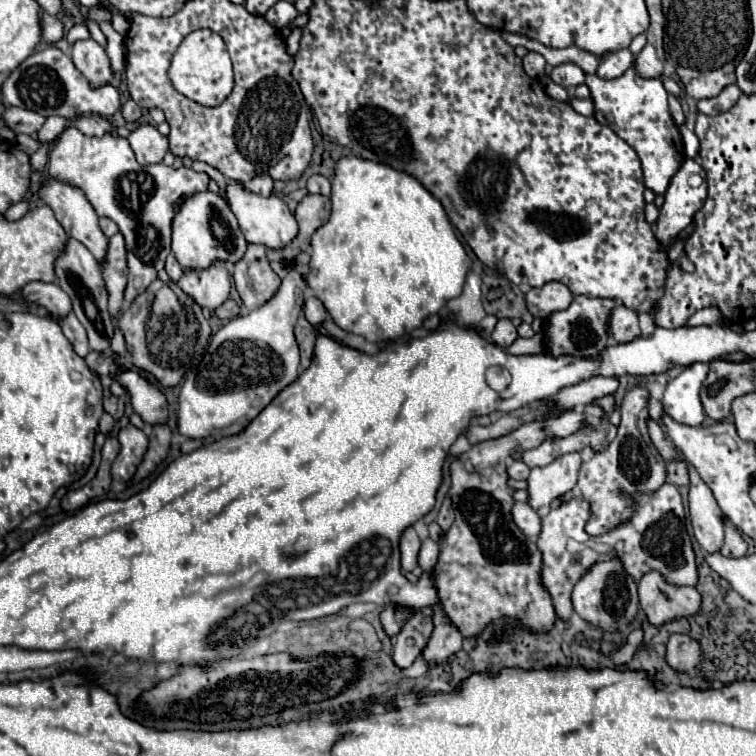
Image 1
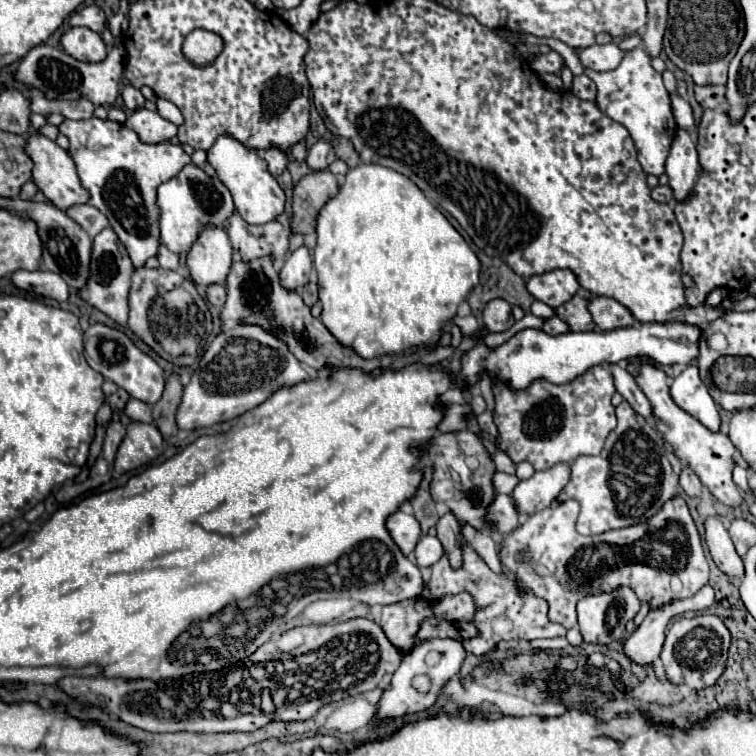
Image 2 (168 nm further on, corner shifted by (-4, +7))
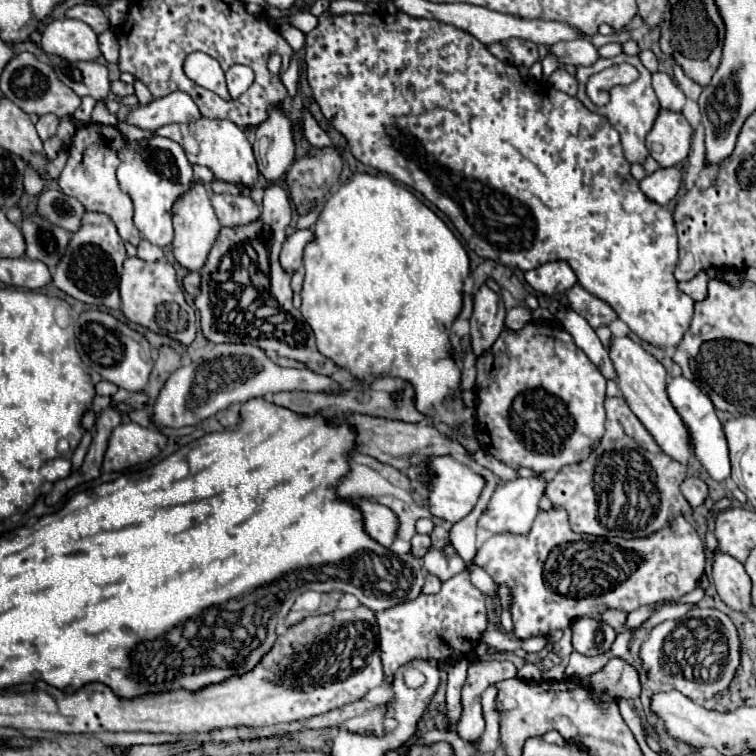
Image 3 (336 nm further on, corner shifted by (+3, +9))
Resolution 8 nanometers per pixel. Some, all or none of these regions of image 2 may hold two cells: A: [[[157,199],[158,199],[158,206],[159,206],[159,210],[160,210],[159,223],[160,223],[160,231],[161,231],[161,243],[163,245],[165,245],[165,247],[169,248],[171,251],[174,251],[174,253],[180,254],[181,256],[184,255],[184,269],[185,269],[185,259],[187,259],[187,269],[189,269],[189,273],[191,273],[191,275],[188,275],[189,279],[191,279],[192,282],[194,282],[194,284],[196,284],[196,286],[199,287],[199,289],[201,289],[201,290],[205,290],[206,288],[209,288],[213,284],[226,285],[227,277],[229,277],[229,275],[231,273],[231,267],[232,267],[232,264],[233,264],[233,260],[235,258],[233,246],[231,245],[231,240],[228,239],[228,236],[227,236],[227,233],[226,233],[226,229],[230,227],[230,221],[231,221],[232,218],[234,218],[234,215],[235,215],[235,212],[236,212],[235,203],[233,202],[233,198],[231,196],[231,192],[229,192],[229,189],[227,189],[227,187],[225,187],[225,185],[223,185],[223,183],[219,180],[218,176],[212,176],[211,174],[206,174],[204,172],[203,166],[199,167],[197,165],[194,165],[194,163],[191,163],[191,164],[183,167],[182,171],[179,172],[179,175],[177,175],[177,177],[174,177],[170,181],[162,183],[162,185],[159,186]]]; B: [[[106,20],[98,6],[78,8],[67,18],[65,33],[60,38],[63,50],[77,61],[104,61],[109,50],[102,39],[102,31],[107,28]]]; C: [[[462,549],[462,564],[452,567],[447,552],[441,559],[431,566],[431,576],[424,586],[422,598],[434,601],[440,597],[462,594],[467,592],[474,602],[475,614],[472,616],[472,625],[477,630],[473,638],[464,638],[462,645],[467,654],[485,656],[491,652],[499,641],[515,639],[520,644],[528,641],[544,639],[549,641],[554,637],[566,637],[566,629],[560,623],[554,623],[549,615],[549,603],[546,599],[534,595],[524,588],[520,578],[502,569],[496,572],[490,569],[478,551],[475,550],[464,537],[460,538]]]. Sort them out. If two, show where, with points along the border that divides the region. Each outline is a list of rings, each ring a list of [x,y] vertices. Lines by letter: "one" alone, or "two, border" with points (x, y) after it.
A: two, border (225, 230), (207, 226), (185, 255)
B: two, border (66, 27), (87, 26), (101, 34)
C: one

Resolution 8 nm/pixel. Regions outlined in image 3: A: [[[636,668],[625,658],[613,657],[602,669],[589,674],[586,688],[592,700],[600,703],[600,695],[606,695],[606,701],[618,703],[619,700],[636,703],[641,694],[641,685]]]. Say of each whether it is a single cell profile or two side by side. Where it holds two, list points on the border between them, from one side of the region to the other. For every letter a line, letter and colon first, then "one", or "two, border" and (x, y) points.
A: one

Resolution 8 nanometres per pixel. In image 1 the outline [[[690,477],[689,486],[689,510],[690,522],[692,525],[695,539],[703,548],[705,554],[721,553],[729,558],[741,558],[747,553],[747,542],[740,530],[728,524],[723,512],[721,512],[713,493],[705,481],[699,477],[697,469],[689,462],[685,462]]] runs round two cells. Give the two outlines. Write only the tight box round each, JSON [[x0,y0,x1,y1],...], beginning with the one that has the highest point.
[[685,462,728,554],[720,524,747,558]]

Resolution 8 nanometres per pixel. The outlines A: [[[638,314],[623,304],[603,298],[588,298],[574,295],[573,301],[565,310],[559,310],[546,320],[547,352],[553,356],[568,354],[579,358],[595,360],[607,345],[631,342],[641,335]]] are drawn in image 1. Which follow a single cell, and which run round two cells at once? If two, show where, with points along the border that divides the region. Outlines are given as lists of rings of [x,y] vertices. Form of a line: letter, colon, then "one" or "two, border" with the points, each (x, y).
A: two, border (616, 303), (610, 310), (606, 324), (611, 342)

